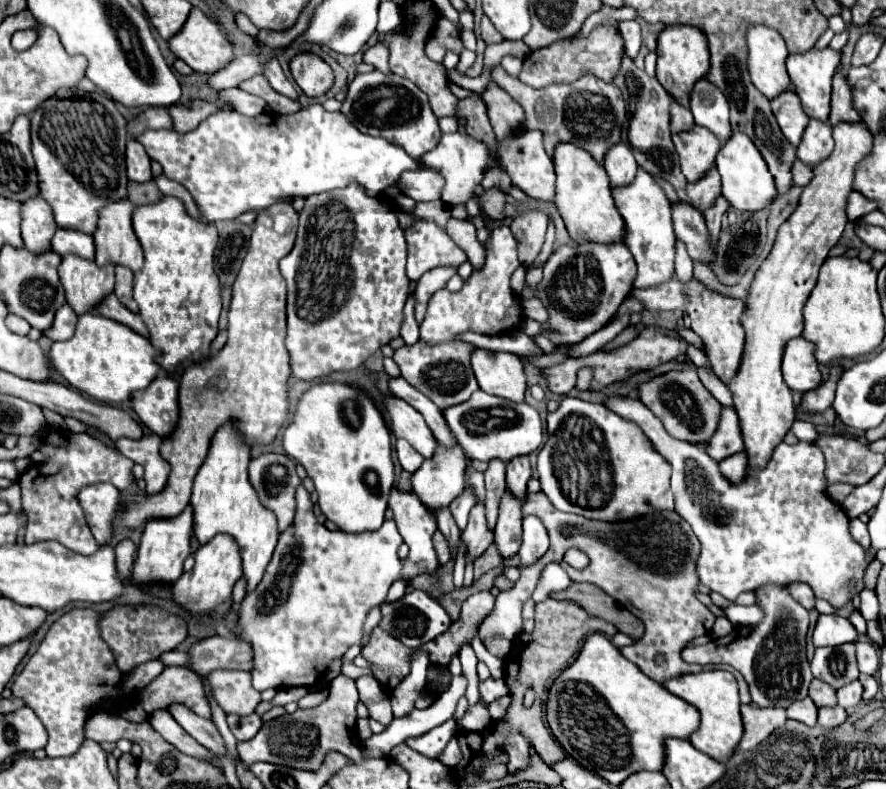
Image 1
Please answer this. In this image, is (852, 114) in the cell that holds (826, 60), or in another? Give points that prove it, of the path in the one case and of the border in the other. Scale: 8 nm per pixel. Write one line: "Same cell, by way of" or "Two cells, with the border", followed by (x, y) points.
Two cells, with the border (829, 123), (829, 116), (831, 111), (832, 81), (834, 78), (834, 73), (837, 72), (838, 65), (841, 64)

